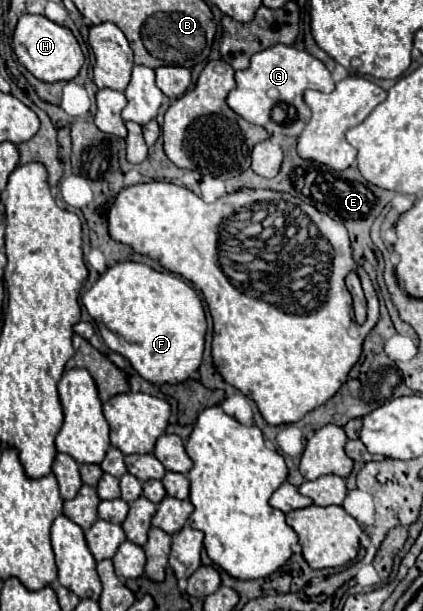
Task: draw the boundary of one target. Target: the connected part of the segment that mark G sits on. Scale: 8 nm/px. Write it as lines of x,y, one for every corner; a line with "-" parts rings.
275,44
251,56
251,66
235,72
237,86
229,92
227,104
233,112
251,124
263,126
269,134
299,136
311,118
311,110
303,100
307,88
331,92
335,82
331,72
311,54
293,45

